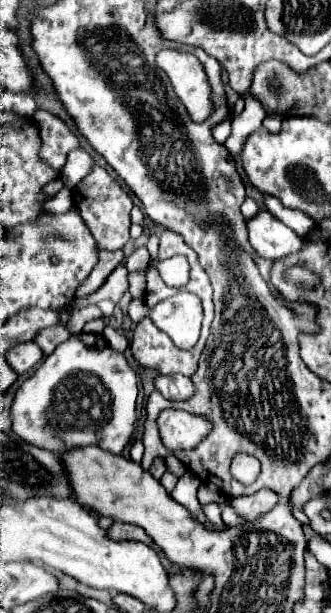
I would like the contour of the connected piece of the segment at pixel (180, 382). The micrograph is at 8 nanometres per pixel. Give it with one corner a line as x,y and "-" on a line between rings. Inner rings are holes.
157,375
155,387
169,401
185,401
187,397
195,395
193,381
183,375

